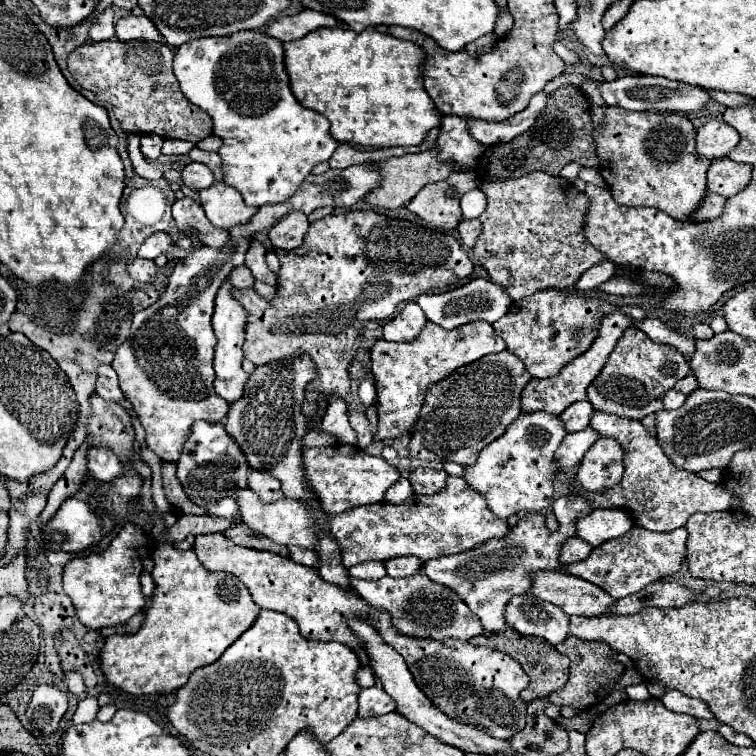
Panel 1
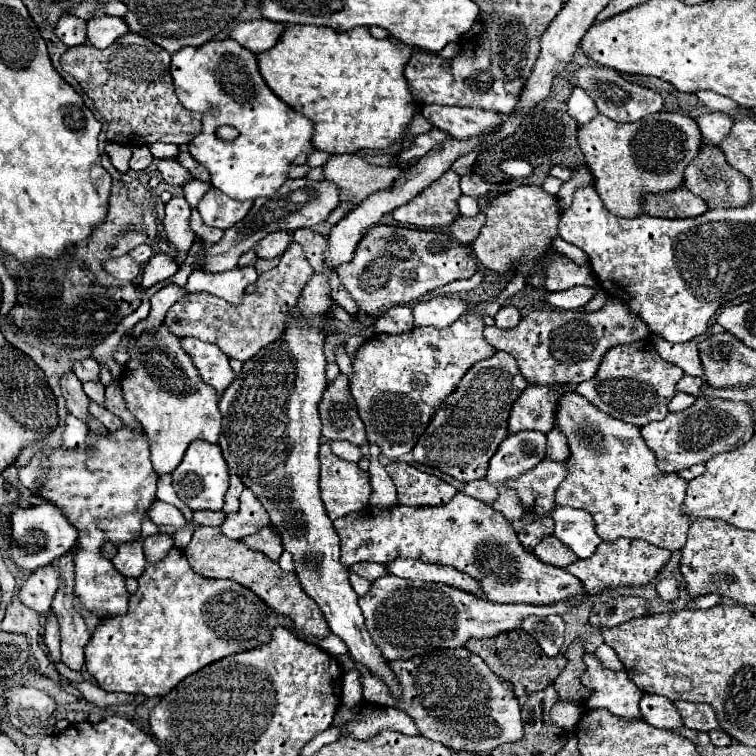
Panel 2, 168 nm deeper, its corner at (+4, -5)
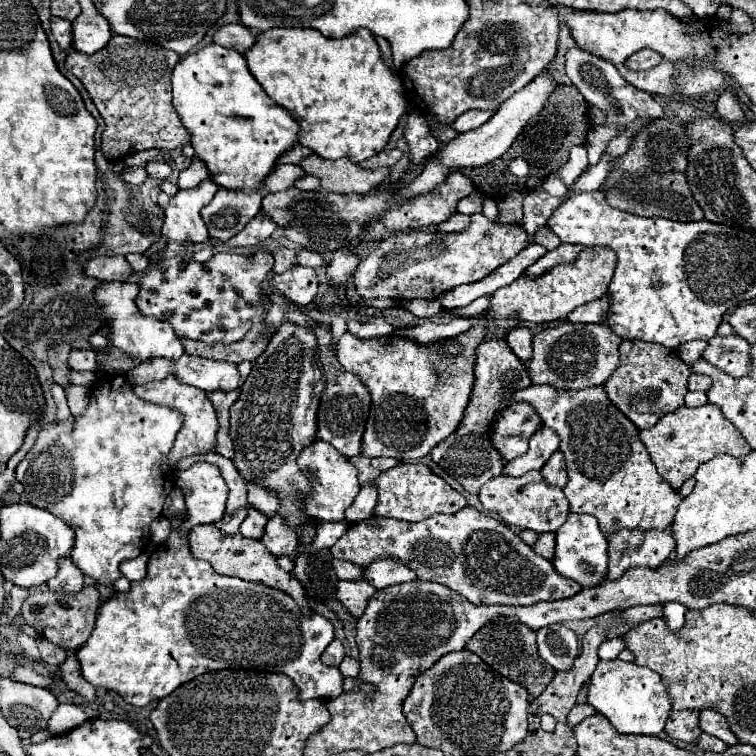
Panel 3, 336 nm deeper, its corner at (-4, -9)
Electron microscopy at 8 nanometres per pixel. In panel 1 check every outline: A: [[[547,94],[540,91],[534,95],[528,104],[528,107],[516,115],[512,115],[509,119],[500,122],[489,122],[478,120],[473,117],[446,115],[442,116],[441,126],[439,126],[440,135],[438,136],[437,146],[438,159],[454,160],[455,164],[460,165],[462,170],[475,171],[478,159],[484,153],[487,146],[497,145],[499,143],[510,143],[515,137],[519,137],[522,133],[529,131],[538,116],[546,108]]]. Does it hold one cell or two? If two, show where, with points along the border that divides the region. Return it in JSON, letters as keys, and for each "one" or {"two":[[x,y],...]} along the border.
{"A":{"two":[[467,118],[466,122],[471,136],[486,146]]}}

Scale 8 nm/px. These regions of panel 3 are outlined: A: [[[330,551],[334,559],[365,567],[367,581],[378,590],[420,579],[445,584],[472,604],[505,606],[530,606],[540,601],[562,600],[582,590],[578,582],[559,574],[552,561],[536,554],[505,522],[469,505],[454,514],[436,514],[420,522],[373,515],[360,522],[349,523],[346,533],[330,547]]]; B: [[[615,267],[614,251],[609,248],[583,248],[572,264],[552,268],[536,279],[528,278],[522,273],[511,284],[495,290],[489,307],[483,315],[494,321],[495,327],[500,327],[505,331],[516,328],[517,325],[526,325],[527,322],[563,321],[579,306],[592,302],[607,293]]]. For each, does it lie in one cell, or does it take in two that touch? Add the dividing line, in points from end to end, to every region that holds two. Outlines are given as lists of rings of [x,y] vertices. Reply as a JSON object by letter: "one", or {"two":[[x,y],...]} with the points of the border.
{"A":{"two":[[366,568],[377,559],[392,557],[406,564],[419,578]]},"B":"one"}

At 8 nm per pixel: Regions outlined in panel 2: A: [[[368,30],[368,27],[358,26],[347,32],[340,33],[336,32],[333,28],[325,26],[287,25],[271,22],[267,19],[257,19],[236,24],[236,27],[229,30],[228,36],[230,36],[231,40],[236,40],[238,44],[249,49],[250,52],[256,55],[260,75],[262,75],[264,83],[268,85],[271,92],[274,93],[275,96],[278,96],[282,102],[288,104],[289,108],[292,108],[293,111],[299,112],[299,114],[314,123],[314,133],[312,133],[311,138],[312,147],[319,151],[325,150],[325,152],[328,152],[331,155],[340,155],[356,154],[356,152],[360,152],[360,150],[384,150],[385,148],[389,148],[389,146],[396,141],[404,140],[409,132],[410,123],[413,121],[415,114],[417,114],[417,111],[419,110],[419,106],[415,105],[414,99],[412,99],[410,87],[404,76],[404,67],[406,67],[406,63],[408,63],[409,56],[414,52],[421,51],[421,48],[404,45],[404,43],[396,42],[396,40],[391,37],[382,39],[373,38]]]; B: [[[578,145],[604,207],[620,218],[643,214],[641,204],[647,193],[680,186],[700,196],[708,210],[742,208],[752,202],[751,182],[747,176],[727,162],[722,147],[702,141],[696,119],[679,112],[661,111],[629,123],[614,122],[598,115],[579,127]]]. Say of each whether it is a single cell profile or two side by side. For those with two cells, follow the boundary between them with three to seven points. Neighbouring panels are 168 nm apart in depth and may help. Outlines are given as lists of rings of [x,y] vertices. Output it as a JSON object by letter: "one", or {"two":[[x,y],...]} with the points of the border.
{"A":{"two":[[287,25],[270,47],[255,54]]},"B":{"two":[[703,142],[699,146],[697,153],[684,168],[683,185]]}}

